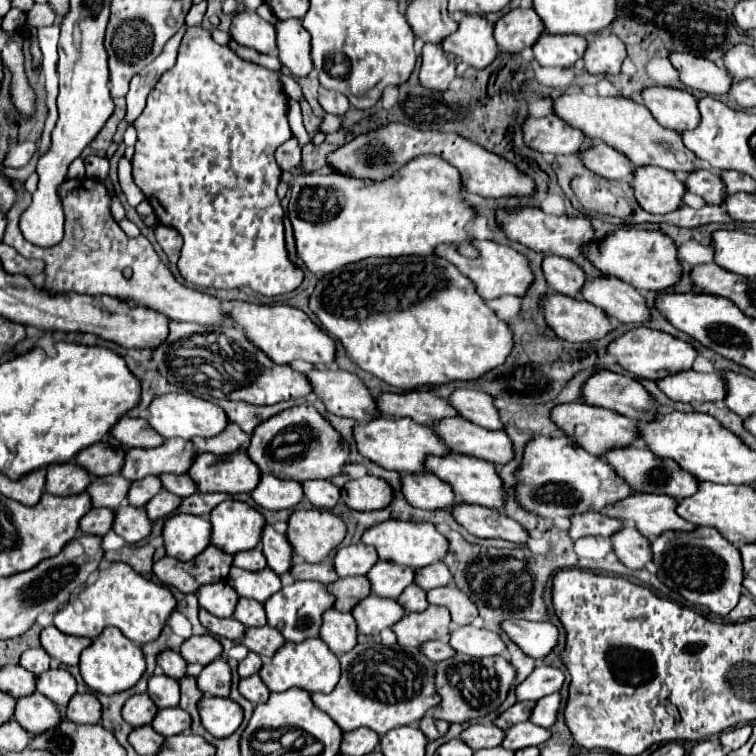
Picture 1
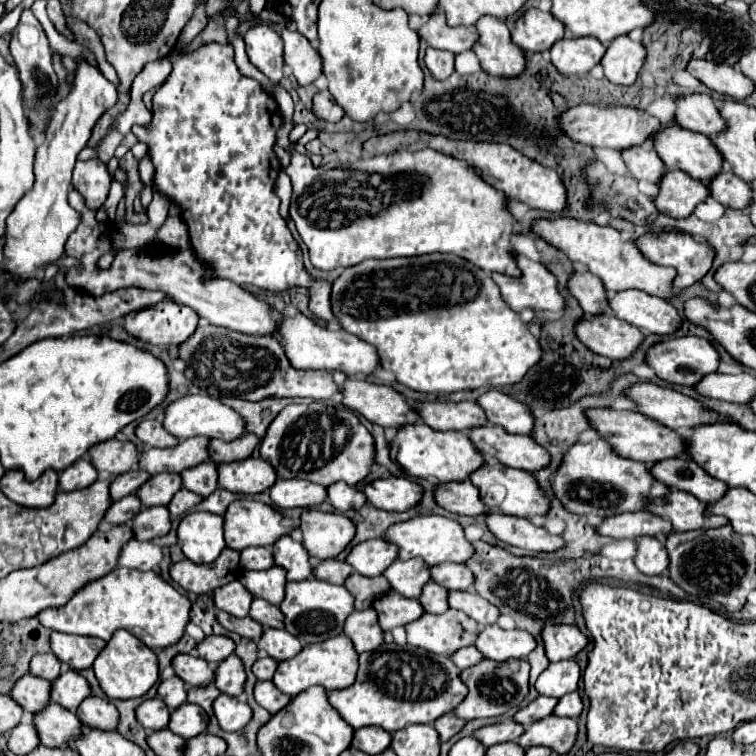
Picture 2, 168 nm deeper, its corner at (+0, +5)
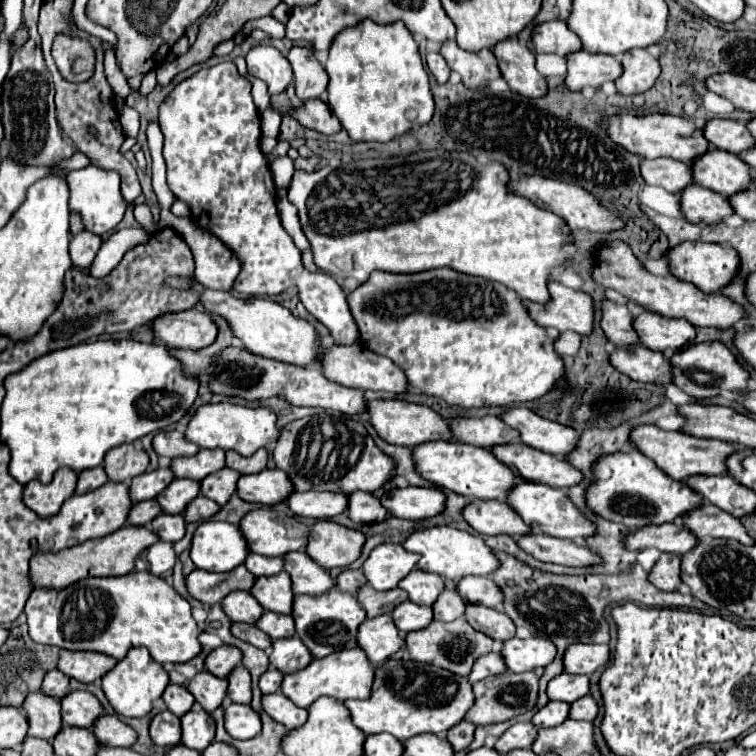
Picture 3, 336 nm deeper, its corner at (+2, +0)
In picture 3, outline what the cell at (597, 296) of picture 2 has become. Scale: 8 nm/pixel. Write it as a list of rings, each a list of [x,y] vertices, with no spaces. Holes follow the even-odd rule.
[[[610,300],[602,304],[602,328],[608,340],[614,346],[640,346],[640,338],[634,332],[634,316],[628,312],[626,306],[618,306]]]

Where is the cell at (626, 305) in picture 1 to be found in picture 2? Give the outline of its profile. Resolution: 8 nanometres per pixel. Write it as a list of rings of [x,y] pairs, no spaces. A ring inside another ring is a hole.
[[[636,289],[614,293],[608,297],[608,305],[618,319],[628,321],[644,333],[668,335],[682,323],[682,317],[668,301]]]

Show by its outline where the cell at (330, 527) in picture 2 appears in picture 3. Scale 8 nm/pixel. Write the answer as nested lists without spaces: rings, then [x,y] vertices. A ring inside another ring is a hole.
[[[320,520],[312,526],[308,556],[326,570],[348,568],[360,558],[366,538],[358,530],[350,530],[332,520]]]

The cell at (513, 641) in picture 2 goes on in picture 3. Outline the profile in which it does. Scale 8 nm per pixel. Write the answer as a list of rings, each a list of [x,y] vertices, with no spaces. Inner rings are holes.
[[[512,638],[504,642],[502,658],[510,672],[526,672],[534,668],[546,668],[556,658],[556,646],[546,638],[520,640]]]

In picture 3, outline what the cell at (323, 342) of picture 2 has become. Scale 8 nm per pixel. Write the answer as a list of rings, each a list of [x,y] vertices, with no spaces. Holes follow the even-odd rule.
[[[362,344],[352,346],[330,346],[322,350],[322,370],[324,376],[332,382],[338,382],[348,388],[360,388],[360,390],[384,390],[392,394],[404,394],[408,392],[408,380],[402,368],[398,368],[390,358],[378,356],[376,352],[370,352]]]

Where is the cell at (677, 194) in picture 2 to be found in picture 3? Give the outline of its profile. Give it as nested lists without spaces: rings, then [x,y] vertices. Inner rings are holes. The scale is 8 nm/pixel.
[[[692,184],[686,190],[682,190],[680,200],[682,200],[682,212],[686,220],[692,224],[700,222],[718,224],[734,214],[730,200],[726,196],[710,192],[708,188],[702,188],[698,184]]]

